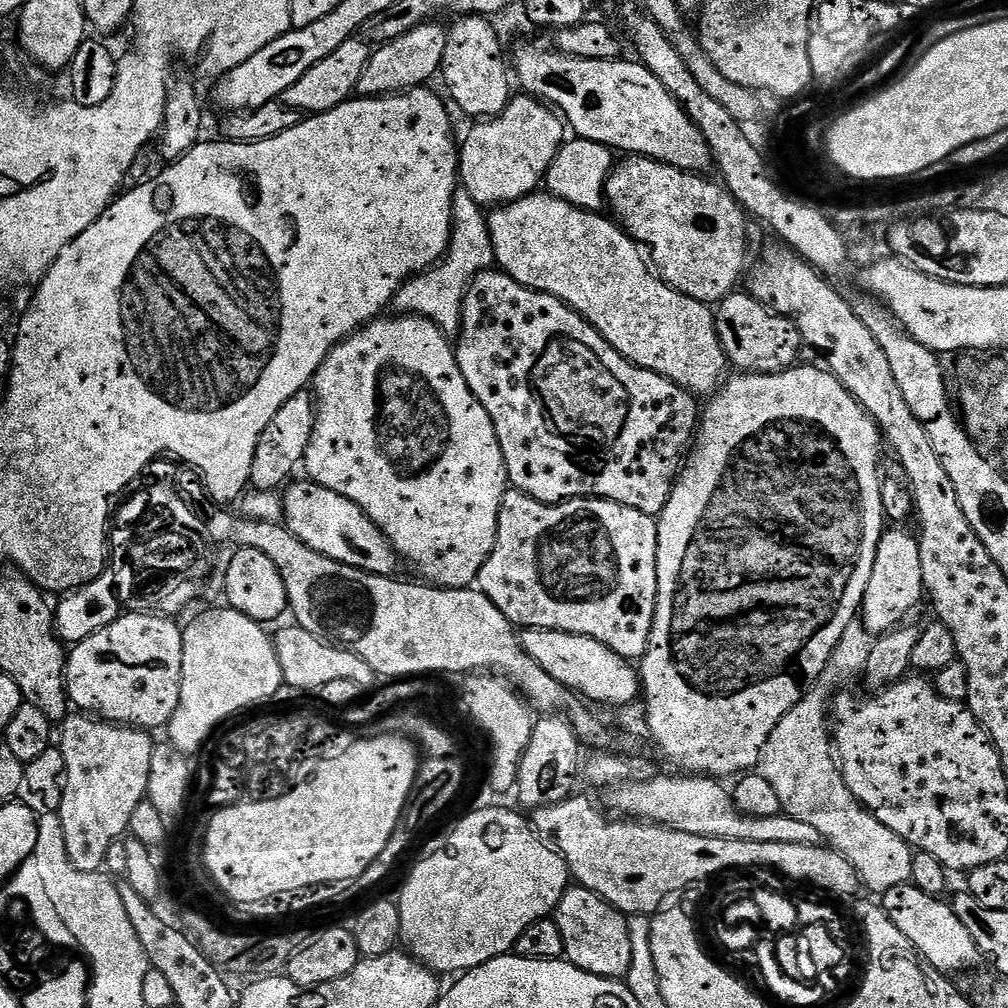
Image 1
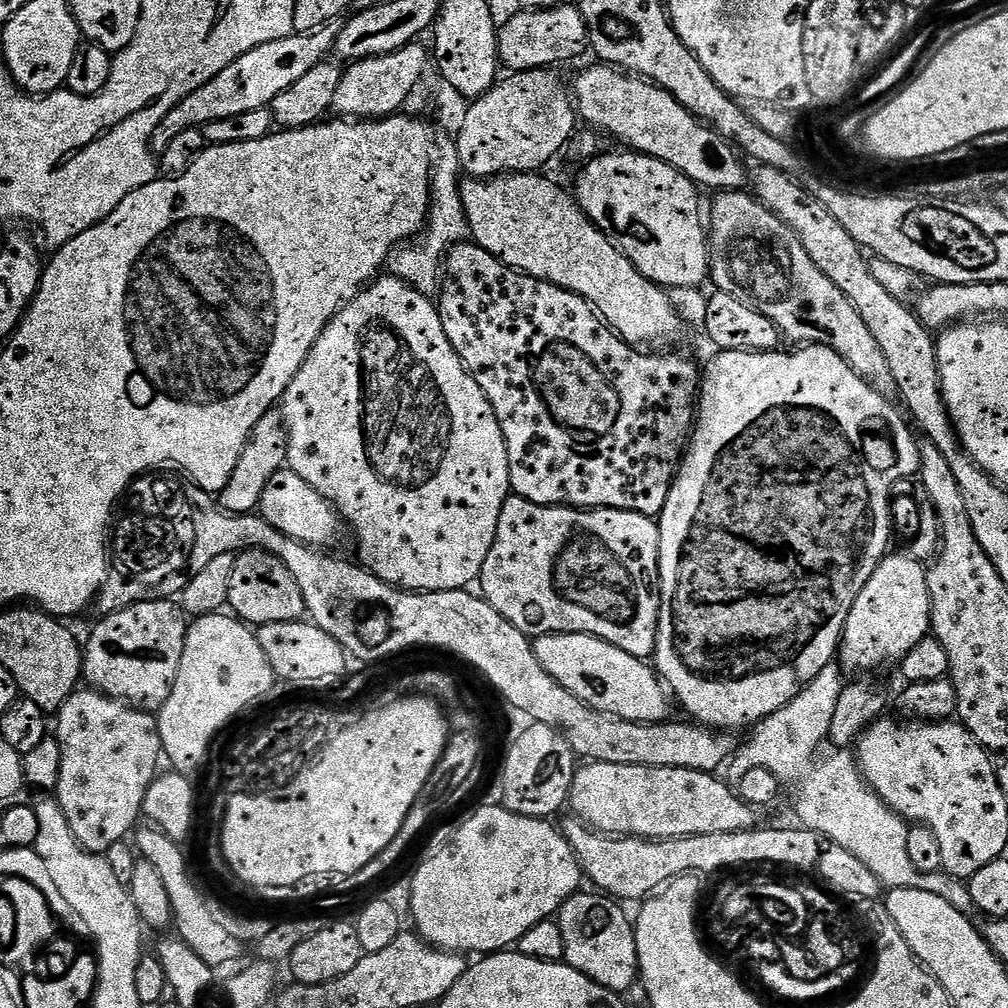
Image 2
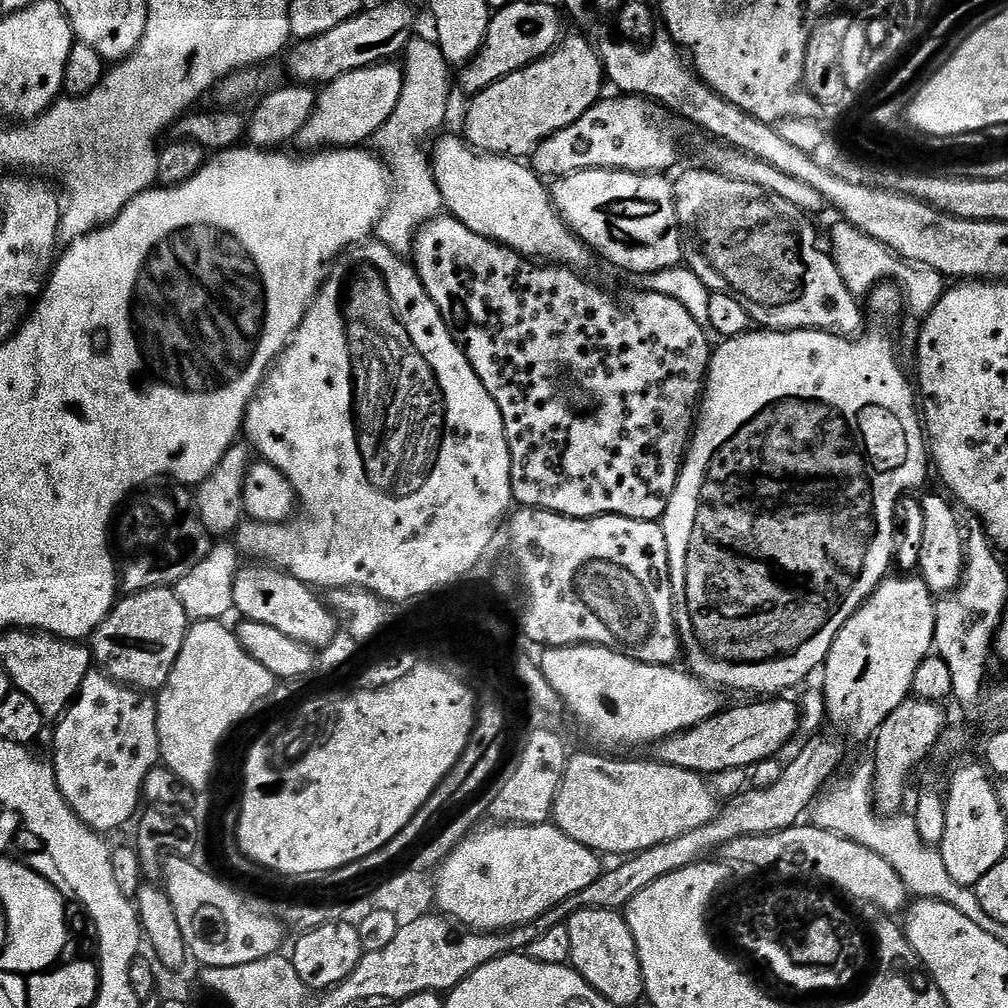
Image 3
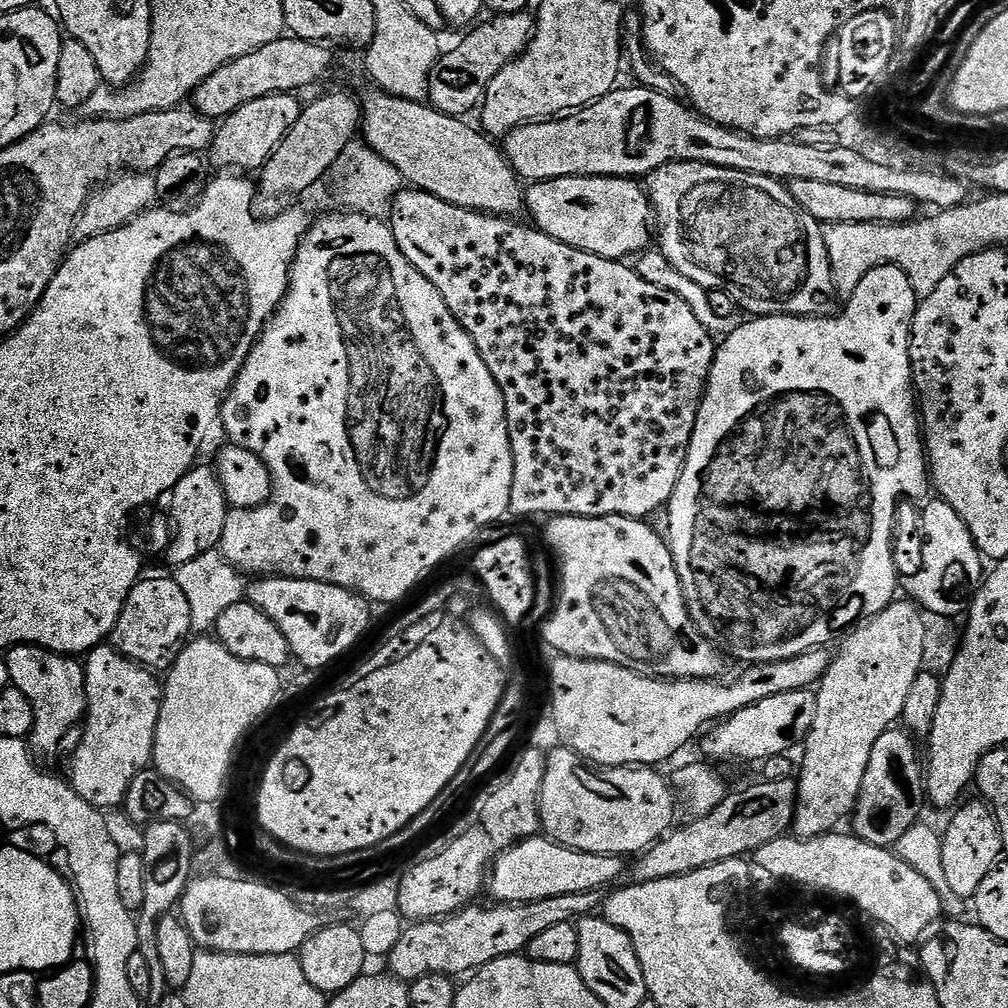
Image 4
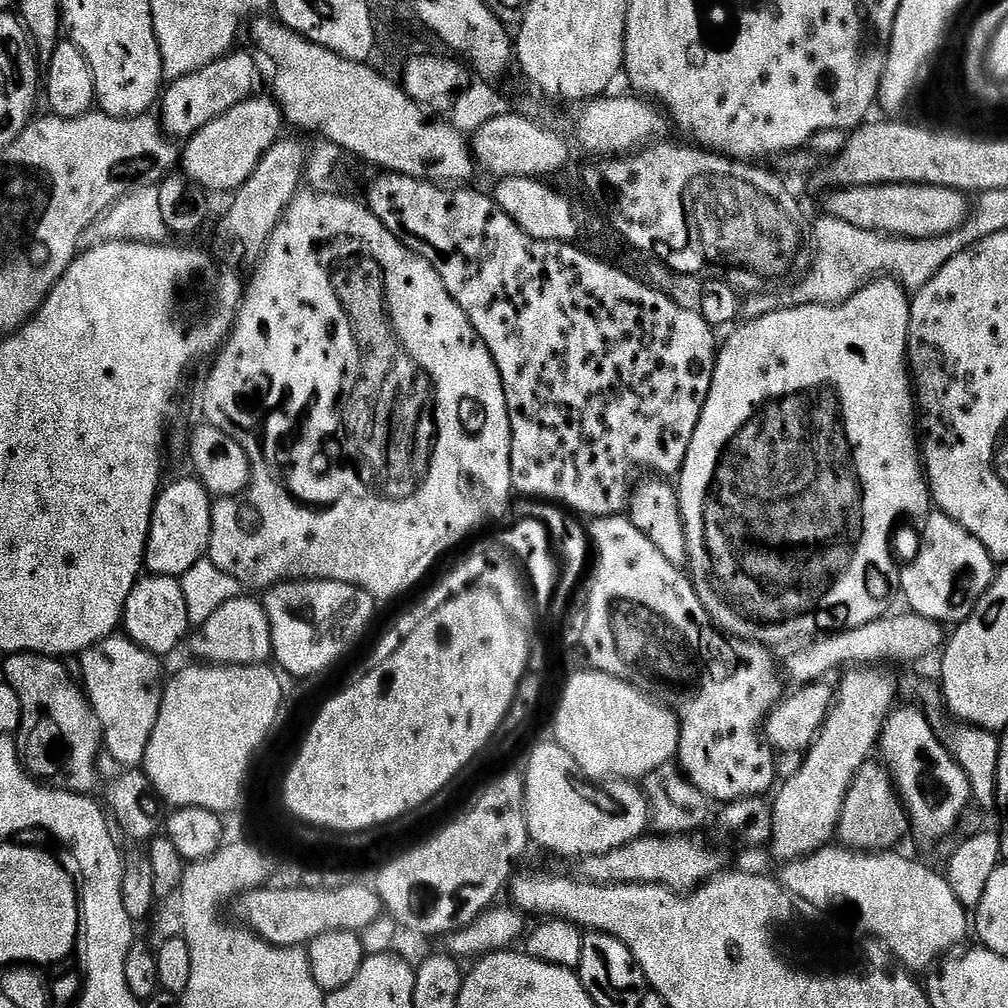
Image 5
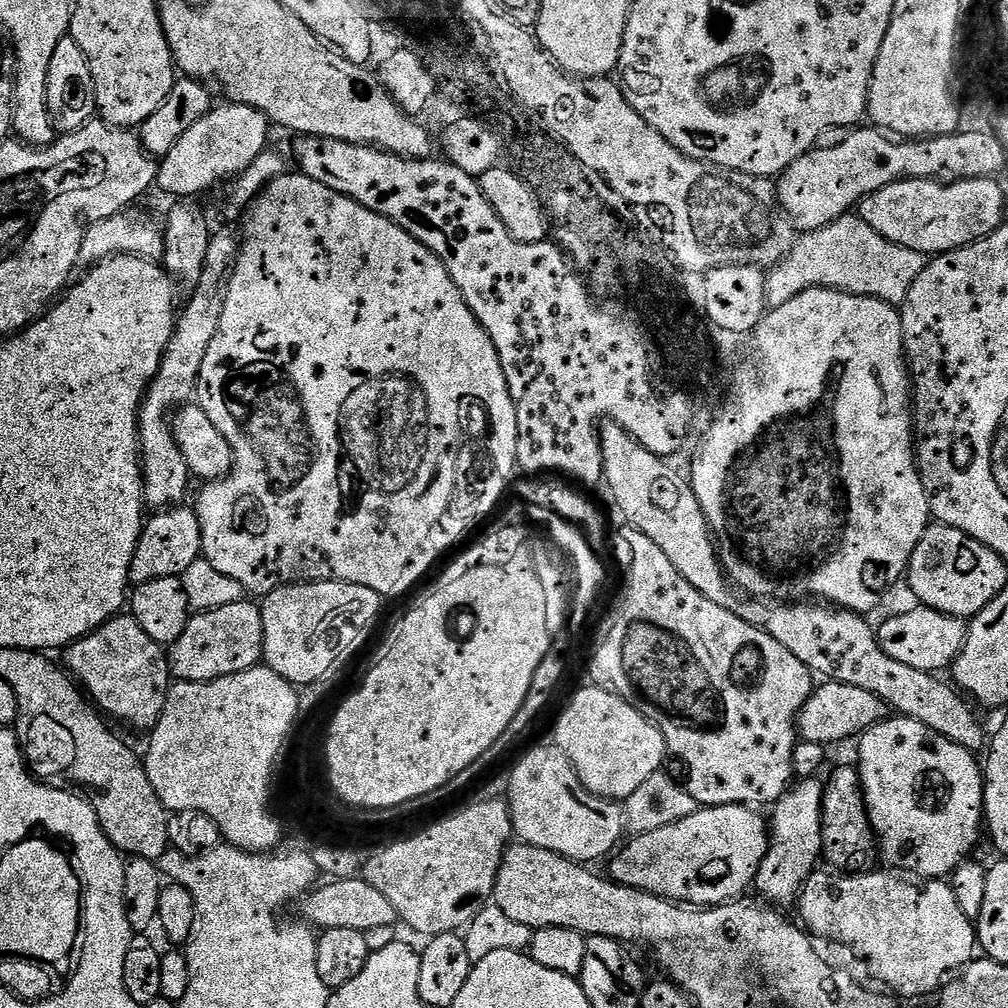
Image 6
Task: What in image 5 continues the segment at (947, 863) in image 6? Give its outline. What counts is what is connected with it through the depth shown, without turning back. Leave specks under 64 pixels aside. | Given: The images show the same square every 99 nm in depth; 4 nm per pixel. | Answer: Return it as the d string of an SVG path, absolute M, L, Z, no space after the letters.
M919 707L900 708L889 712L888 720L880 731L878 756L888 773L892 775L892 782L900 794L900 801L908 812L911 835L916 835L920 840L940 840L960 820L960 815L967 810L972 800L970 782L966 782L966 774L962 766L948 752L948 747L936 736L936 731L924 717Z

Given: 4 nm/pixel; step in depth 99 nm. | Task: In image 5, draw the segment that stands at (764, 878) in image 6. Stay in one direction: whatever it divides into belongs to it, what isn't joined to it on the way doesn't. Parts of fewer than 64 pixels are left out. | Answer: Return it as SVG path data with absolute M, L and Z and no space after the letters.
M856 666L843 673L844 681L840 688L835 689L832 708L828 712L828 717L824 723L824 728L816 735L816 740L811 748L807 749L802 770L794 774L794 778L783 781L775 793L776 800L771 801L772 806L772 839L770 849L772 856L779 862L790 860L800 860L803 856L811 856L812 853L831 845L836 836L836 827L842 818L842 806L846 794L852 785L854 774L864 764L869 763L868 756L877 751L880 742L880 731L884 728L884 723L888 720L889 712L893 711L897 703L898 684L892 681L892 676L888 672L882 672L878 666Z

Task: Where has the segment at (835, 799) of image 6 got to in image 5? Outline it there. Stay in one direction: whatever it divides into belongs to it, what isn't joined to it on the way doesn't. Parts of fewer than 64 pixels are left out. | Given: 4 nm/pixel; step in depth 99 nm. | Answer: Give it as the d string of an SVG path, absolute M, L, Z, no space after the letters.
M880 762L864 764L854 774L850 790L842 806L842 818L836 827L836 836L843 847L857 854L887 852L909 833L910 821L900 794L892 782L892 775Z

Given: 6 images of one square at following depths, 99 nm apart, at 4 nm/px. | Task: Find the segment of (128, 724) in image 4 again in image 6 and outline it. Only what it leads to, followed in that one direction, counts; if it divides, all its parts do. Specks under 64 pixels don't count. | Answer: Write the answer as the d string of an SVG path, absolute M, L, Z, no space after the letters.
M130 614L113 616L89 636L68 645L63 656L67 671L79 681L101 713L117 716L136 728L155 728L170 687L168 654L165 645L154 642L134 617Z

